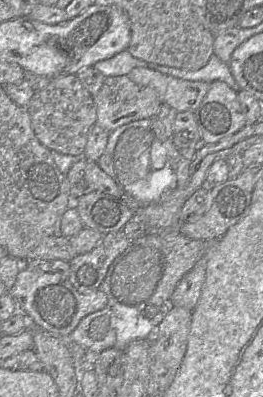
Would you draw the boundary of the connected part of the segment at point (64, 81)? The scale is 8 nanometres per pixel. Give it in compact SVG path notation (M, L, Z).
M75 74L51 78L44 89L35 92L27 111L32 130L42 145L61 154L82 157L88 132L96 124L96 108L92 95Z

